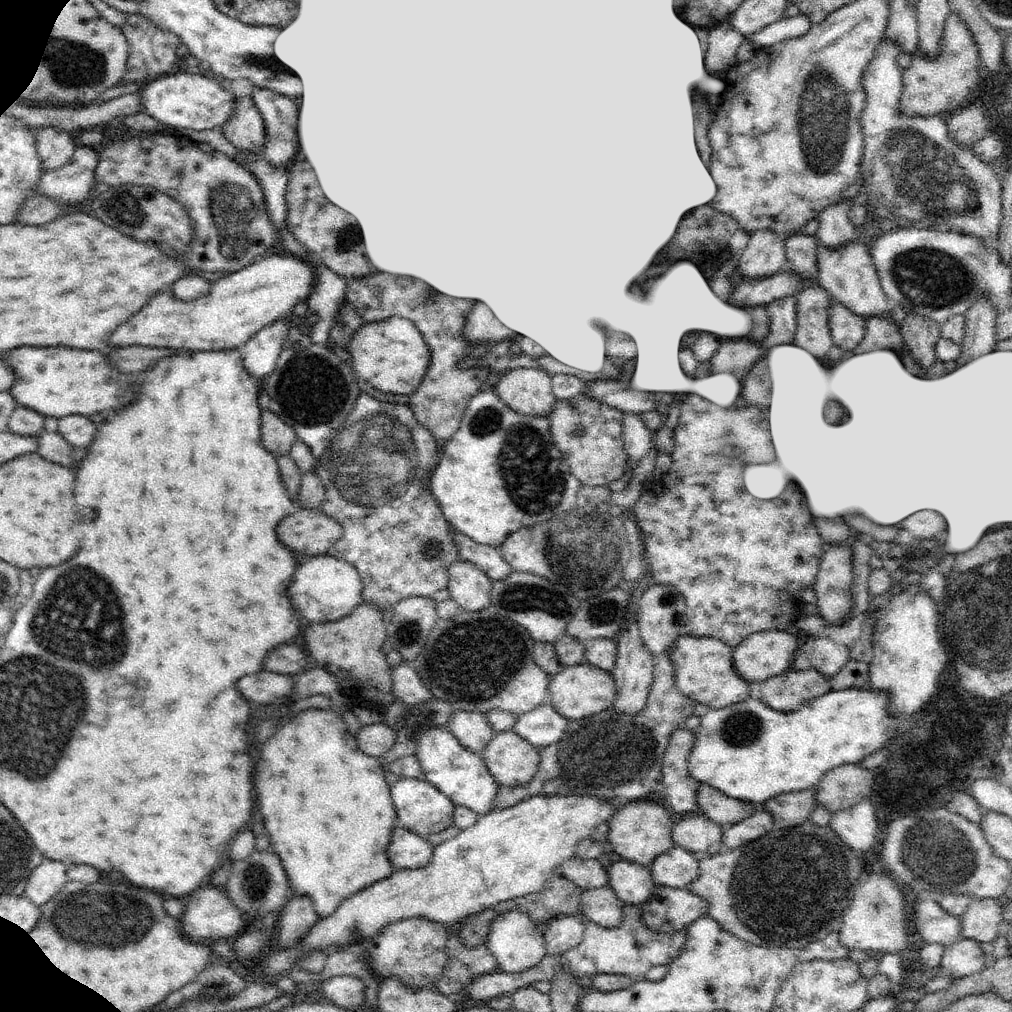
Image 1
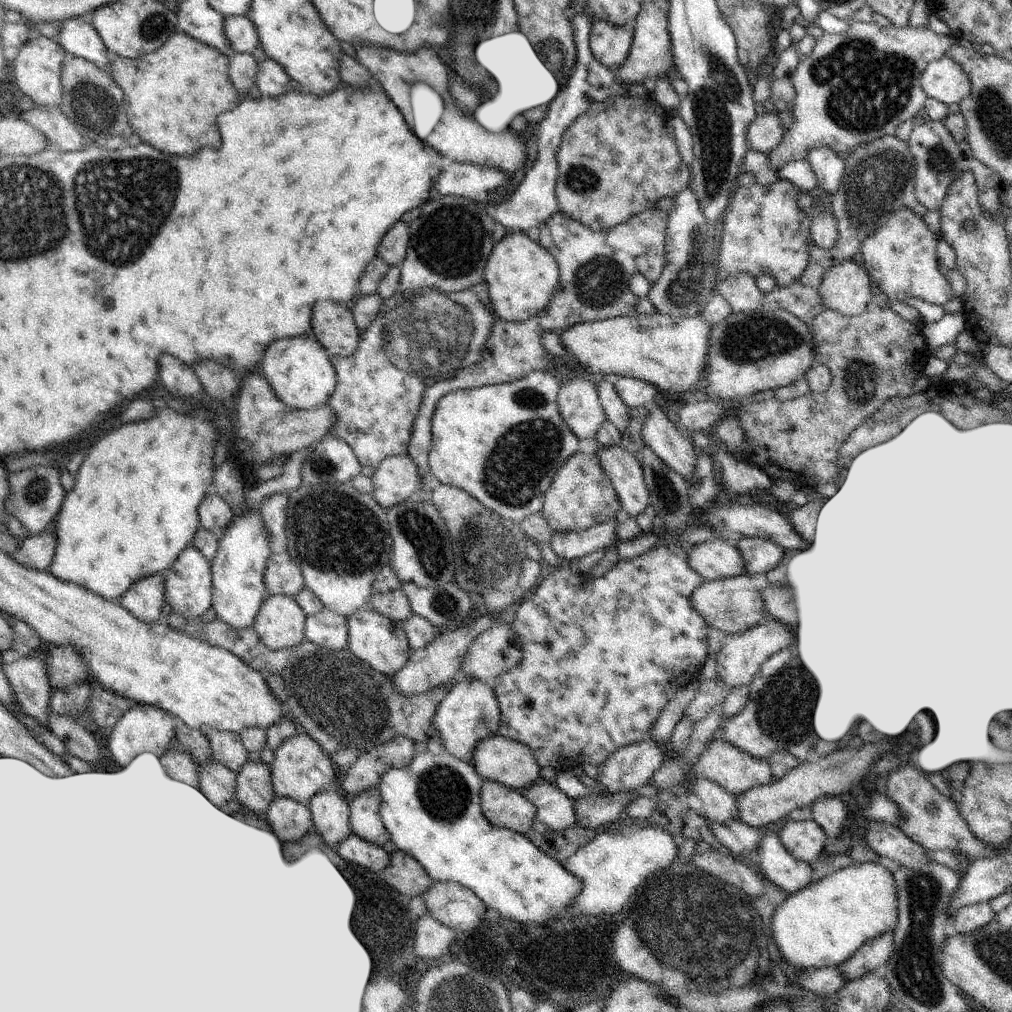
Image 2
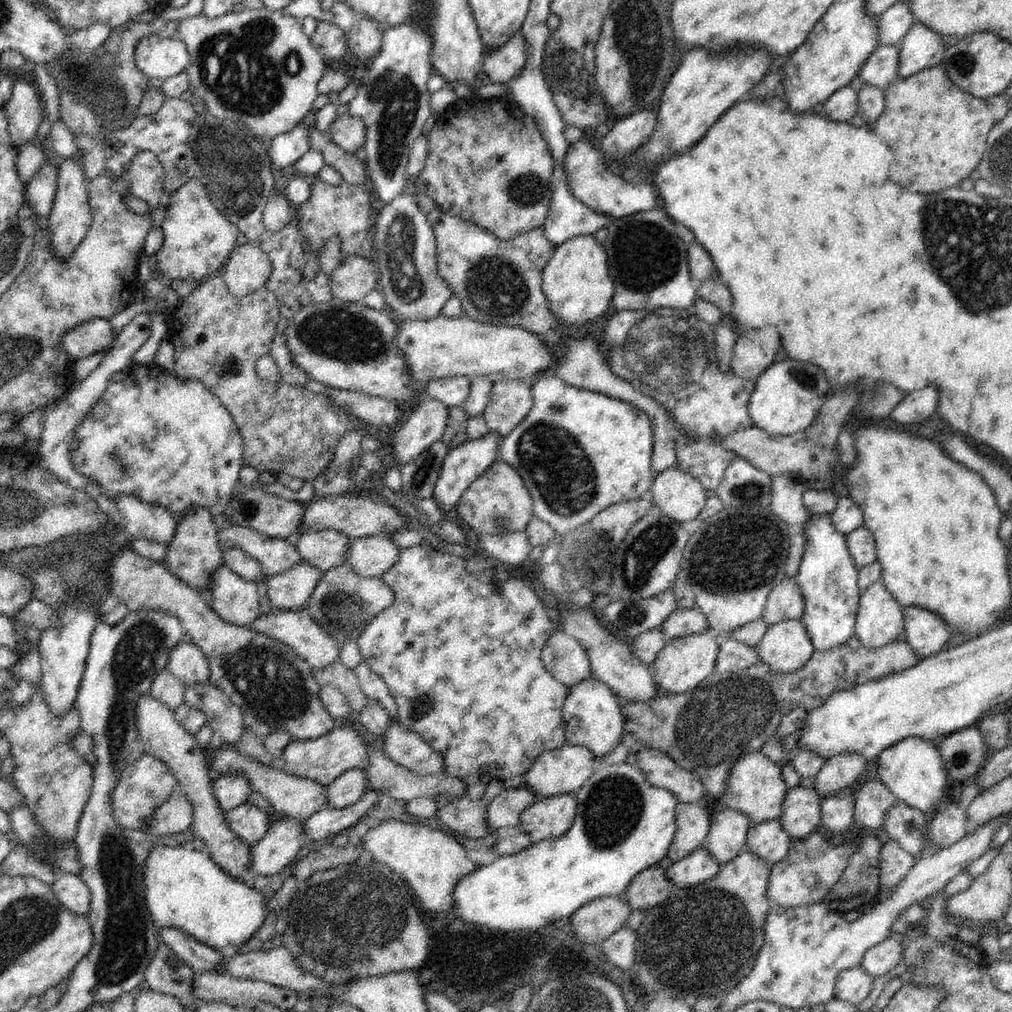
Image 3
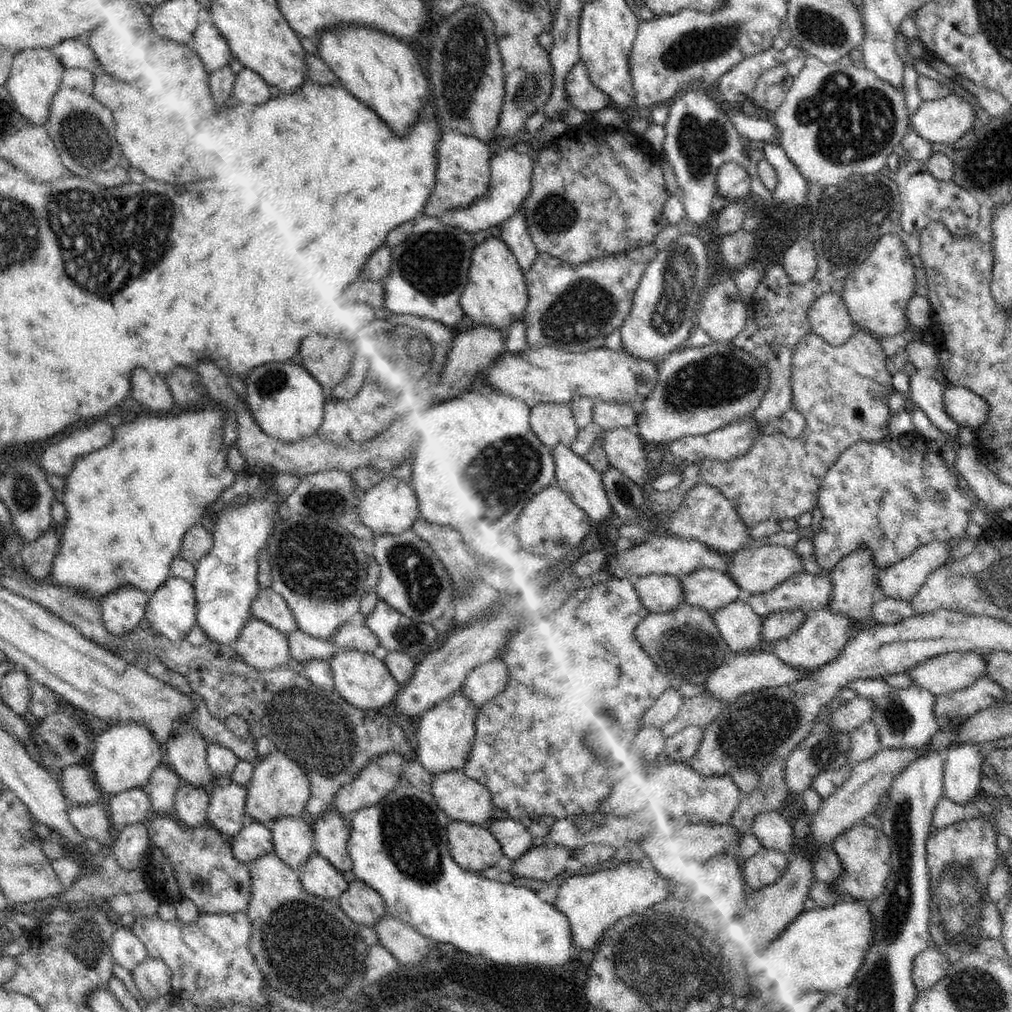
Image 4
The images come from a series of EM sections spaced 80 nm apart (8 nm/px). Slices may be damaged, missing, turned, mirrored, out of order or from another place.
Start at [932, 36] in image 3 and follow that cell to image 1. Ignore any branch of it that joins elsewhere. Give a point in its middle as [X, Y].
[1, 446]

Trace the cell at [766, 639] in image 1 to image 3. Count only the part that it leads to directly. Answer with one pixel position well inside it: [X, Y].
[564, 770]

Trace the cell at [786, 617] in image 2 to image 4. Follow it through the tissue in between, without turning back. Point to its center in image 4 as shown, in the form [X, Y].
[741, 629]

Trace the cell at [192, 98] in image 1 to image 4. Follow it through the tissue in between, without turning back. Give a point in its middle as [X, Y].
[608, 26]

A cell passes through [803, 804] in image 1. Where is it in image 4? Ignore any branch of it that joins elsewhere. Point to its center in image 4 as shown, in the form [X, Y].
[365, 907]

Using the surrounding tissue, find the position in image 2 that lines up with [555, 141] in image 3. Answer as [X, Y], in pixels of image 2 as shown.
[552, 133]

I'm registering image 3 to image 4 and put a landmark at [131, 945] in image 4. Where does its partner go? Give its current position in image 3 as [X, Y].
[880, 953]

